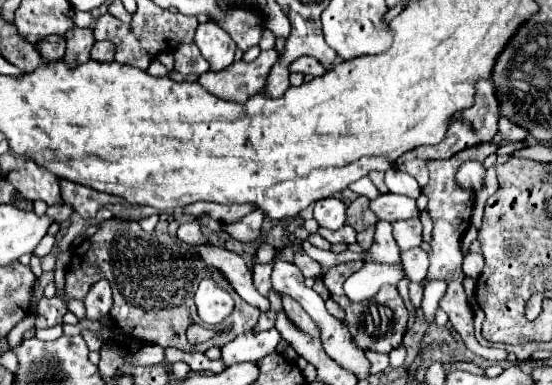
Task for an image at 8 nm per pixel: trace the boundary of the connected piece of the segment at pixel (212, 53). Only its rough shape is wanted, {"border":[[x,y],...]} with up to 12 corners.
{"border":[[213,21],[197,27],[195,45],[211,71],[233,63],[237,45]]}

